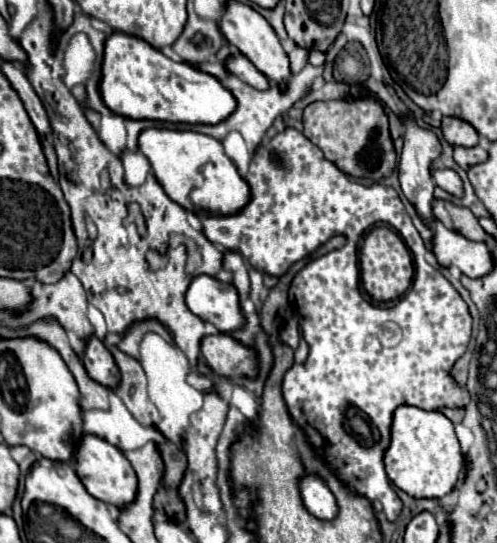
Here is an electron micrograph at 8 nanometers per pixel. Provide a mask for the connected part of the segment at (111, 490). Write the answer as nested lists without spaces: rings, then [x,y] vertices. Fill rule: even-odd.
[[[82,434],[80,442],[74,448],[74,458],[72,458],[74,466],[76,466],[76,474],[82,480],[82,484],[86,486],[86,490],[108,504],[114,504],[116,508],[124,508],[128,502],[134,500],[136,496],[136,472],[132,470],[130,462],[126,460],[126,456],[112,446],[110,442],[106,442],[104,438],[98,438],[94,434]]]

